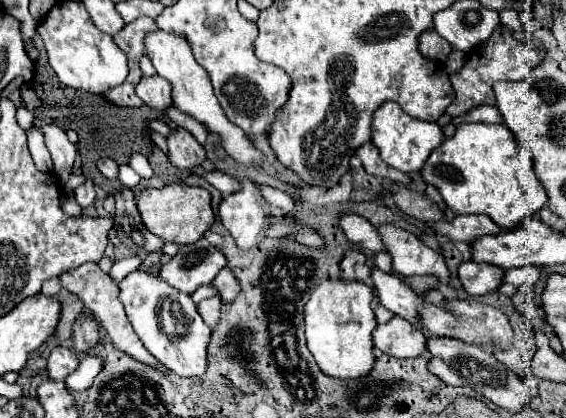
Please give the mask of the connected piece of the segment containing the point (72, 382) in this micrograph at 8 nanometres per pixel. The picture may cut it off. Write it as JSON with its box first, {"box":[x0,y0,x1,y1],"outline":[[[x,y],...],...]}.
{"box":[65,354,103,392],"outline":[[[87,354],[85,360],[81,360],[77,372],[71,372],[69,378],[65,378],[65,384],[69,384],[67,388],[73,390],[73,392],[81,392],[81,390],[87,390],[95,376],[101,372],[103,368],[103,356],[101,354]]]}

